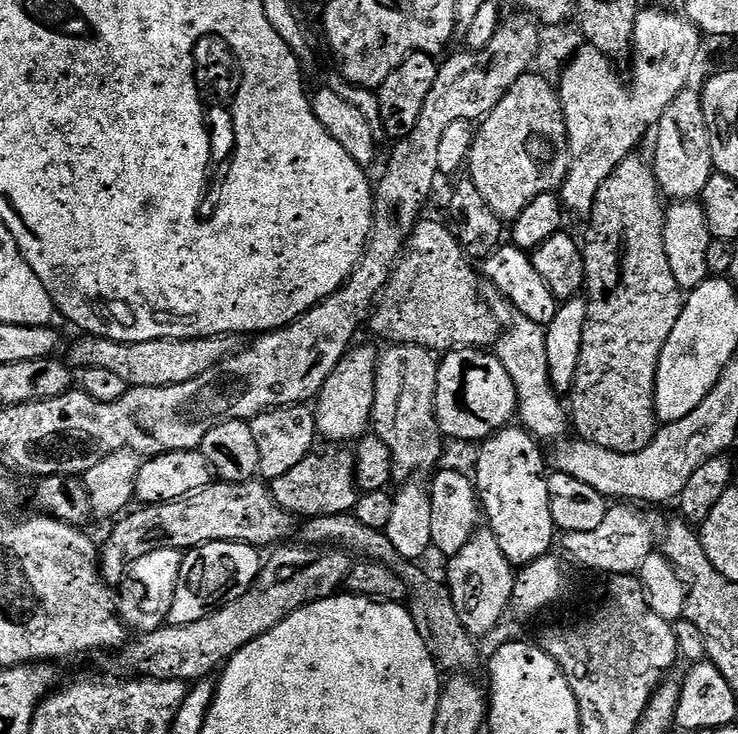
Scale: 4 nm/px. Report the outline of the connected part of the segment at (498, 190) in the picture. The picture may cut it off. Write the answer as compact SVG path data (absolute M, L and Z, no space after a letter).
M529 70L475 129L467 175L497 218L511 222L534 198L561 189L570 166L567 122L557 85L547 75Z

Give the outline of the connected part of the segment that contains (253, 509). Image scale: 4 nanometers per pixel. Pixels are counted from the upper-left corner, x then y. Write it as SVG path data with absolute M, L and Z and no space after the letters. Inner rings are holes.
M256 478L241 484L213 482L193 496L183 496L174 502L149 504L137 509L137 512L129 511L121 515L113 523L117 524L113 526L108 541L104 548L102 544L99 549L100 575L109 585L119 585L129 566L142 558L142 554L150 554L150 550L155 548L191 550L214 542L276 546L287 541L287 536L294 532L292 513L279 508L271 496L269 485Z

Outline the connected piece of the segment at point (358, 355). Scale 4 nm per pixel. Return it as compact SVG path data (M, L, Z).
M364 344L353 346L345 352L344 357L334 366L330 378L322 386L320 395L314 401L316 431L328 440L349 440L355 442L369 431L372 423L372 406L376 388L377 349Z

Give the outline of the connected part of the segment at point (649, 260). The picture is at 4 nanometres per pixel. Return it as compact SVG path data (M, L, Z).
M633 154L619 162L617 168L601 186L598 187L597 197L594 198L593 208L587 217L588 233L582 236L582 251L584 254L584 274L586 277L586 299L588 301L588 321L582 334L582 350L576 377L572 383L570 393L570 424L575 435L582 440L589 440L594 446L602 446L606 450L614 450L622 454L634 454L656 438L658 421L656 418L656 371L662 350L670 338L670 330L674 330L674 322L678 322L678 314L684 309L685 293L674 282L674 274L670 270L670 261L666 258L666 246L664 245L664 210L662 193L656 184L656 176L652 172L651 163L644 160L639 154Z

